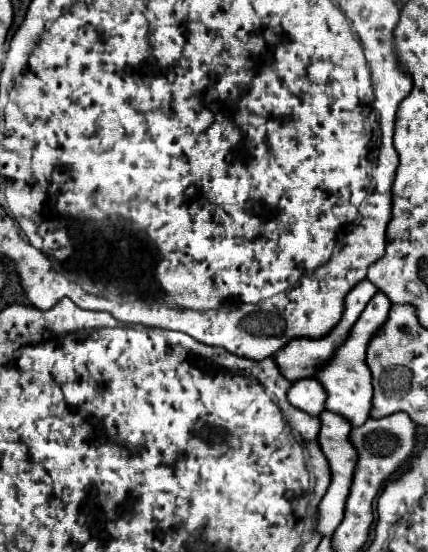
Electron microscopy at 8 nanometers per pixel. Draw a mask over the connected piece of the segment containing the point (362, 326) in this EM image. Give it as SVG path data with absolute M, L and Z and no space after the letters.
M378 291L374 295L374 299L366 305L366 309L362 311L356 325L352 327L346 343L336 351L334 359L330 359L330 363L326 367L322 367L316 375L316 379L324 385L324 389L328 393L326 409L346 417L354 427L358 427L370 419L374 391L372 391L372 375L366 365L366 351L368 351L368 345L370 345L374 333L378 333L380 327L388 321L390 307L392 307L392 303L388 301L388 297L382 291Z

